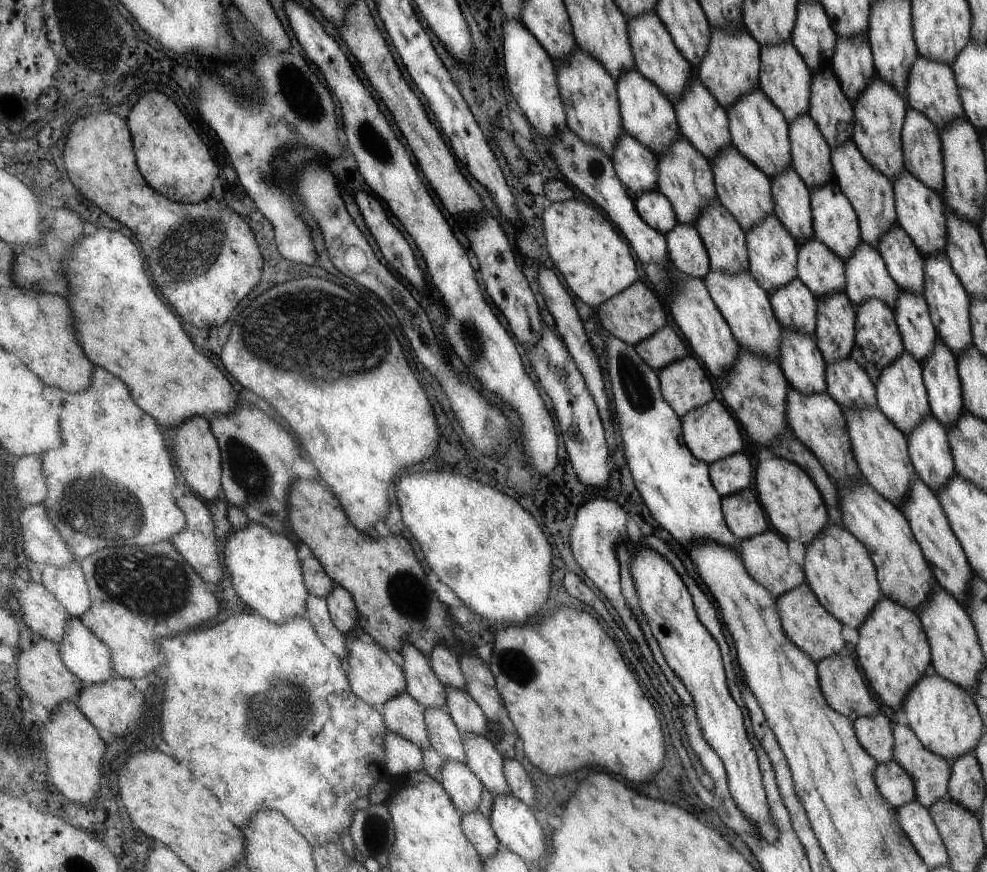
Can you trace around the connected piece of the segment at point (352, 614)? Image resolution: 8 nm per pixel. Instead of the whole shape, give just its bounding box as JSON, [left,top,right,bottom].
[325,585,359,635]

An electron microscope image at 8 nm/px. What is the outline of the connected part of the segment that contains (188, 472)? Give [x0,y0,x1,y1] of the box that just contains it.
[172,415,223,500]

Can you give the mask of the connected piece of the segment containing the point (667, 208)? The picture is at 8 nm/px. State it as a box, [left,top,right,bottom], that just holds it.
[634,190,678,234]

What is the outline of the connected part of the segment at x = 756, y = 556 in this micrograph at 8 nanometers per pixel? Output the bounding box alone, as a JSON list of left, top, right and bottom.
[738,530,807,598]

